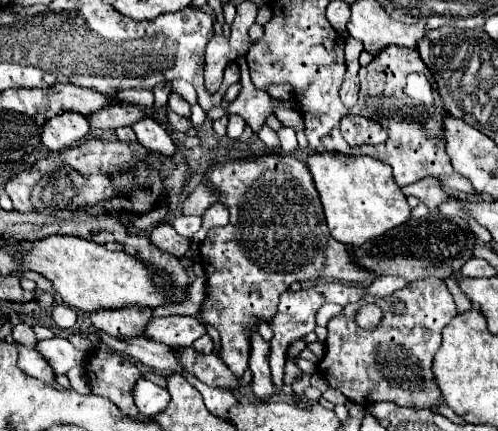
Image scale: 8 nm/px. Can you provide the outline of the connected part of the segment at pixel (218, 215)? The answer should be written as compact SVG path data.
M215 203L215 205L211 205L211 207L203 213L201 219L203 219L201 229L193 235L193 241L195 241L195 243L201 243L201 241L205 239L205 235L207 235L209 229L219 227L219 225L227 225L227 223L229 223L229 211L225 209L225 205Z

